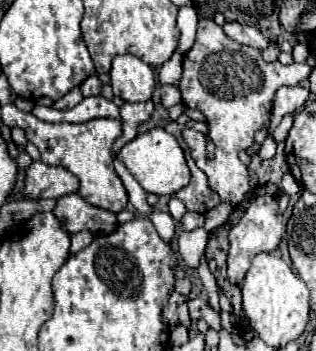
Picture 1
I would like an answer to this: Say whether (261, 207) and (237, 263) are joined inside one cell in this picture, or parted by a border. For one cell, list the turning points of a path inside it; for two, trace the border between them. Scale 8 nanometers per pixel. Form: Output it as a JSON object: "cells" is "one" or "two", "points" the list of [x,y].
{"cells":"one","points":[[266,230]]}

